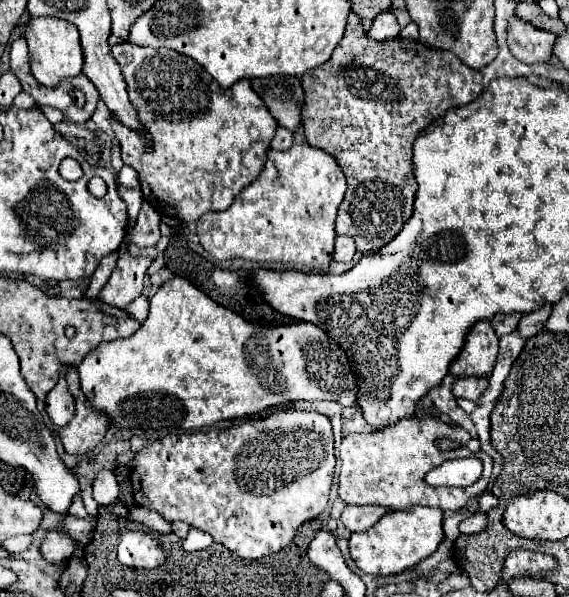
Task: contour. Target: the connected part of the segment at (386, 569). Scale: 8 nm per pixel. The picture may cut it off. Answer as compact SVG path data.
M411 507L407 511L389 511L371 529L353 533L349 539L351 559L363 573L393 577L413 569L419 561L435 553L443 541L443 511L437 507Z

